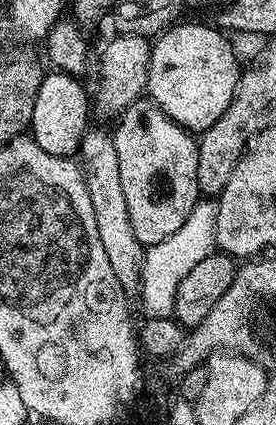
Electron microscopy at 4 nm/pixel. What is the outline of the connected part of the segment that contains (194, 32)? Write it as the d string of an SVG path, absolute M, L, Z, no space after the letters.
M184 22L155 36L146 91L179 127L189 133L202 133L226 113L240 80L242 63L236 60L236 51L228 40L231 38L223 30Z

